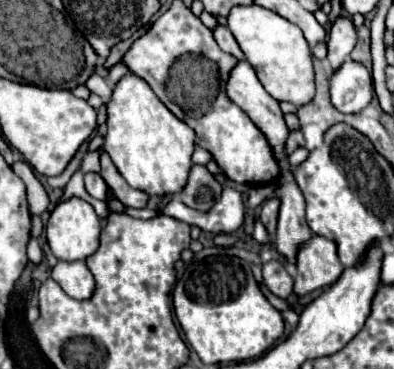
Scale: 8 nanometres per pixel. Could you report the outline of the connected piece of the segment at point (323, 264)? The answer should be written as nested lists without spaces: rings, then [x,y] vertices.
[[[314,235],[298,251],[296,269],[298,269],[296,279],[294,279],[296,295],[306,295],[310,291],[328,289],[340,279],[344,271],[338,259],[336,243],[332,243],[330,239],[318,237],[318,235]]]

